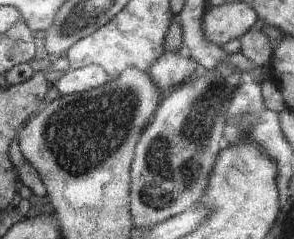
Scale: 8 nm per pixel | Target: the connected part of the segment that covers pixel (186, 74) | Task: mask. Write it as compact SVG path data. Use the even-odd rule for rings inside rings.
M161 53L161 58L155 61L149 69L149 77L157 83L157 89L164 95L183 83L191 83L196 79L197 61L191 57L185 58L177 53Z

